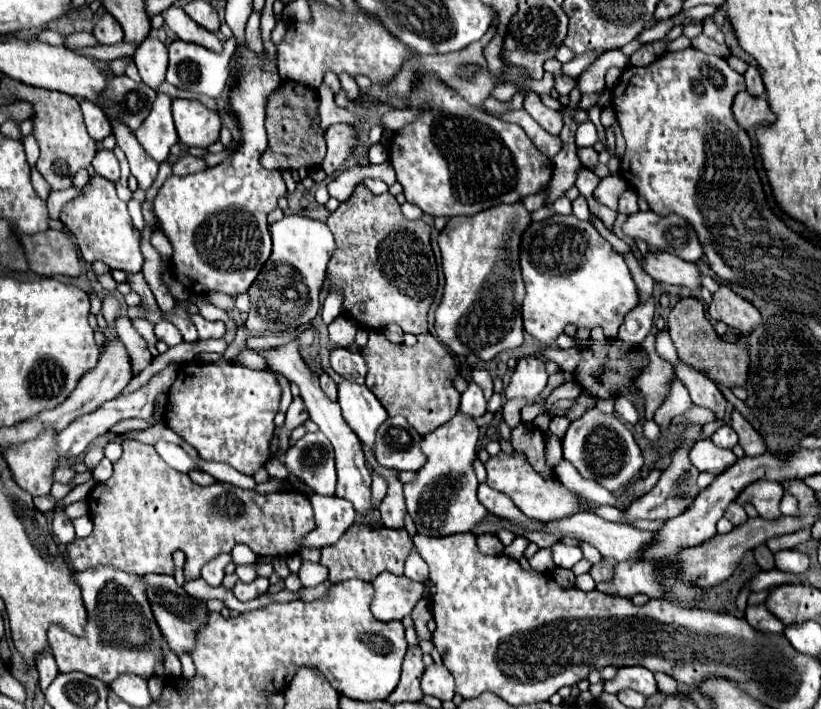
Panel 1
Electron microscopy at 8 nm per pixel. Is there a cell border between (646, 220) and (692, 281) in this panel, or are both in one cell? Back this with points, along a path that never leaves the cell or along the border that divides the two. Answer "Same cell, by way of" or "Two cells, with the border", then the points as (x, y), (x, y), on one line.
Two cells, with the border (649, 252), (672, 253), (673, 256), (680, 257), (681, 260), (696, 262)

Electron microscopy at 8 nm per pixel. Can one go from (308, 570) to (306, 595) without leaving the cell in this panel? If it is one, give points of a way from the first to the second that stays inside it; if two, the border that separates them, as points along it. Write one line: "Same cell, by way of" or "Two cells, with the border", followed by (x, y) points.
Two cells, with the border (302, 588), (315, 588), (329, 579)

